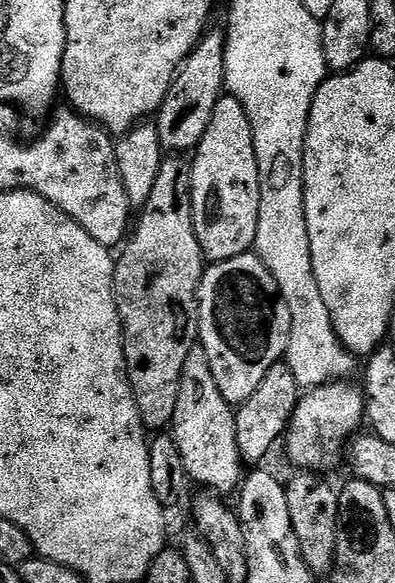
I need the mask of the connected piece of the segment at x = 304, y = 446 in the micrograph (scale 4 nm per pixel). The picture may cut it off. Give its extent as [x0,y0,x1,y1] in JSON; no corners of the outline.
[284,380,365,469]

